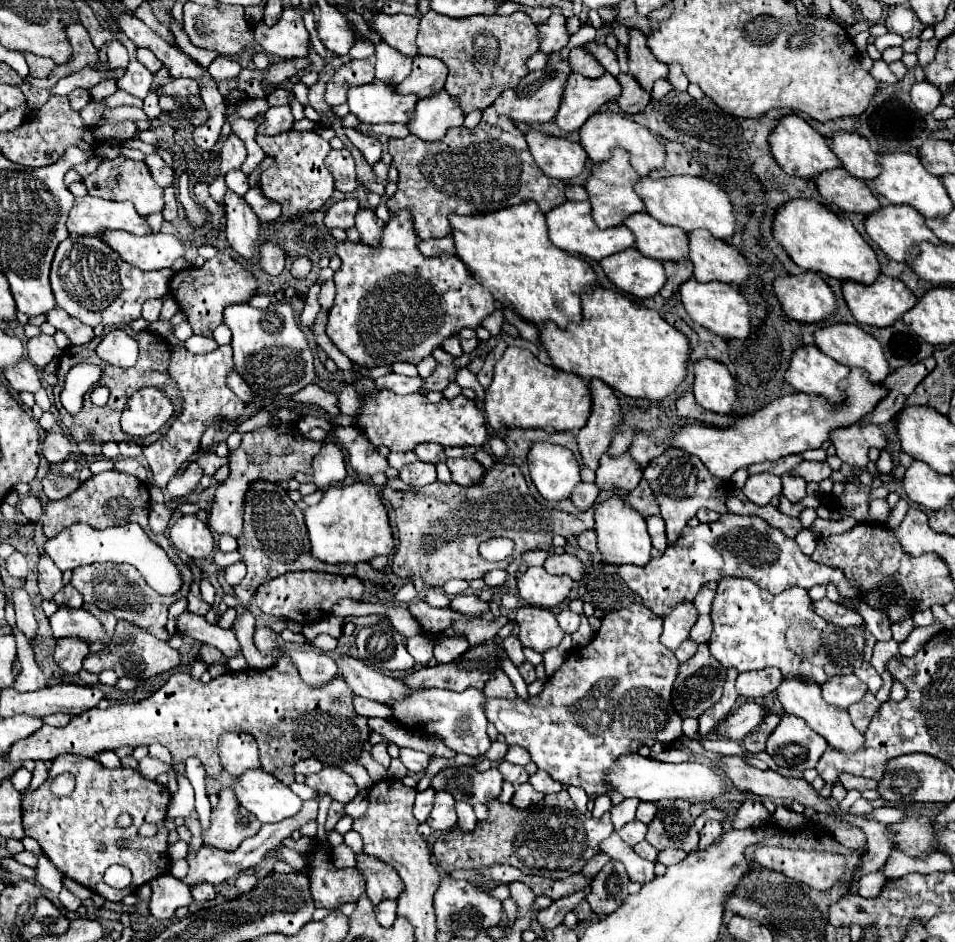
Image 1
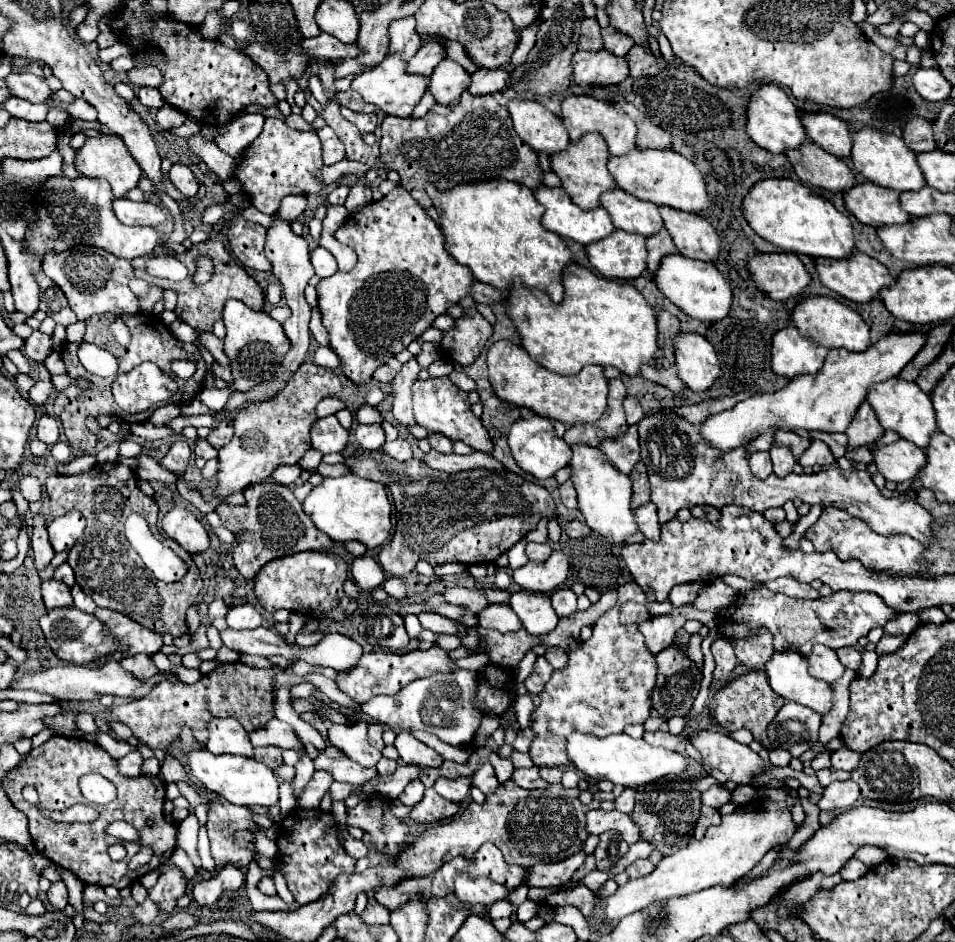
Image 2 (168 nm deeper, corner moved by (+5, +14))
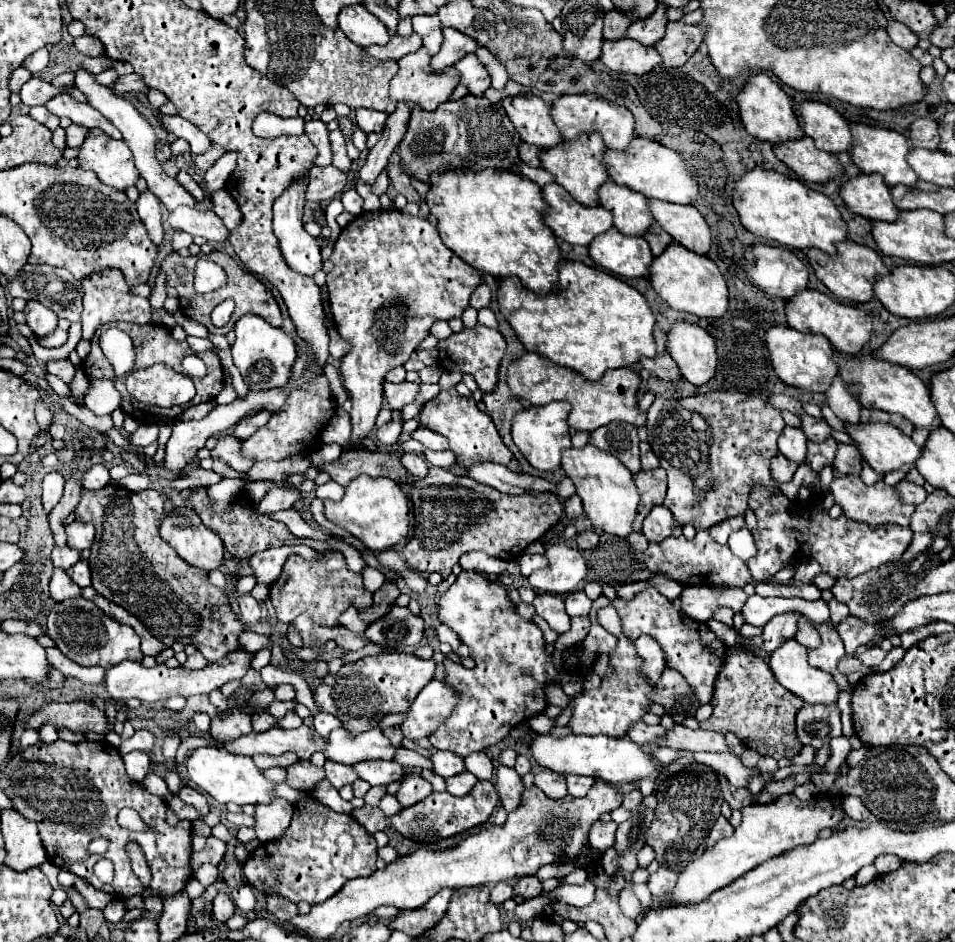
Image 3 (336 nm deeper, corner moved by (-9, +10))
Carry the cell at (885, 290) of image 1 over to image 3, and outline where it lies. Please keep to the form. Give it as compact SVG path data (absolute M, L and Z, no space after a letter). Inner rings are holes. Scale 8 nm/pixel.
M842 241L838 243L838 255L830 257L818 249L810 249L808 259L812 263L812 267L816 269L818 279L838 297L838 299L848 299L848 301L856 301L856 303L864 303L864 301L872 301L874 299L874 283L888 275L888 267L882 263L880 255L864 245L858 245L854 241Z

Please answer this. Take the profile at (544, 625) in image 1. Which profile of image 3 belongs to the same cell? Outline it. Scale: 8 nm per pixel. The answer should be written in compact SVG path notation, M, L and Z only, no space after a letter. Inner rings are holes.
M538 593L532 605L536 609L536 615L540 615L558 635L570 629L570 617L564 611L564 599L560 595Z

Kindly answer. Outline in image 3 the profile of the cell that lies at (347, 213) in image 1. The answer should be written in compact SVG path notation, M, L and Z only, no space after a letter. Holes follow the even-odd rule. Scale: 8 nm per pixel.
M350 187L350 189L346 189L344 193L342 193L342 197L340 197L340 201L342 201L342 205L344 205L344 209L346 211L350 211L352 215L360 215L364 209L362 209L362 197Z

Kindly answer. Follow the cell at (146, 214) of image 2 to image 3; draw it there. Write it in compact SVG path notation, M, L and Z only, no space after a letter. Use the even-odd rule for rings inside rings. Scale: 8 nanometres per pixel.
M198 205L194 207L178 207L168 213L168 223L172 229L180 229L190 233L192 237L206 237L210 243L220 243L228 237L228 229L222 219L214 213L214 207L202 211Z

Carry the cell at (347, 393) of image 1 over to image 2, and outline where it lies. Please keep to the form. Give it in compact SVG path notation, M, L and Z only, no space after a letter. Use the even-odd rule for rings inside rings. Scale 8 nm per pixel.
M302 363L296 371L296 377L292 377L288 389L284 389L280 397L264 401L264 405L246 405L240 409L240 413L234 415L232 441L218 449L220 471L216 475L216 497L226 499L228 495L246 489L246 485L252 485L258 479L270 479L274 469L280 465L296 465L310 449L310 427L318 419L316 405L324 397L340 395L340 391L342 385L338 375L314 363Z

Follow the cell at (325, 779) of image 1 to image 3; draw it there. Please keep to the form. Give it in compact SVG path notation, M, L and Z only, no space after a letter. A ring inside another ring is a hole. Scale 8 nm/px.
M360 761L352 767L358 777L370 785L388 785L392 781L398 781L404 773L404 767L396 761Z

